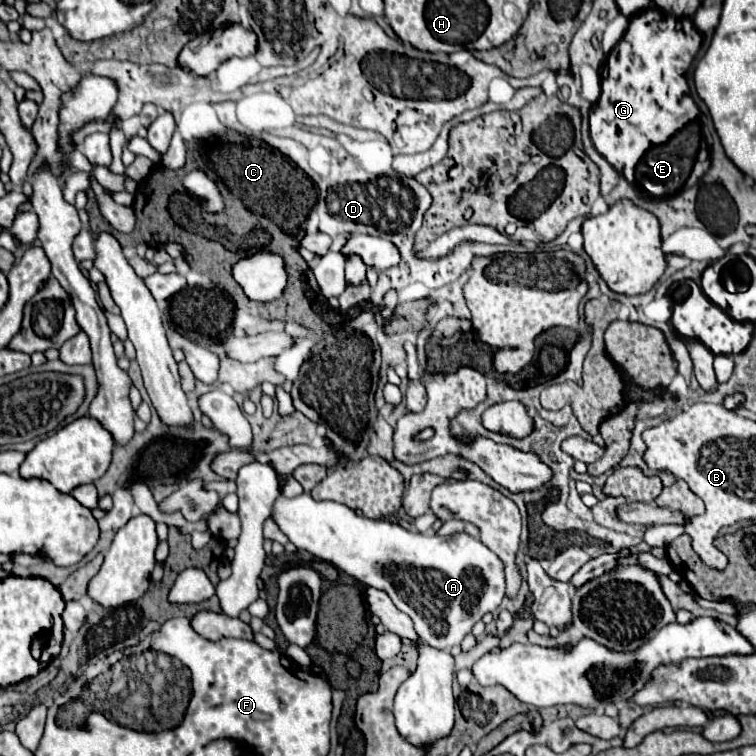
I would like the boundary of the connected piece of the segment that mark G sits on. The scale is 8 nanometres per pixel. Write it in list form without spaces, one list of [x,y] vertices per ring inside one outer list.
[[[644,9],[630,19],[630,25],[620,39],[620,43],[610,51],[606,67],[608,75],[602,79],[600,101],[590,109],[590,135],[600,155],[606,157],[610,165],[618,169],[630,183],[636,181],[636,165],[642,155],[652,145],[666,143],[674,133],[678,133],[686,123],[694,121],[700,115],[700,109],[694,101],[680,101],[690,95],[686,81],[686,71],[690,69],[702,43],[700,31],[694,27],[690,17],[676,17],[662,9]]]

